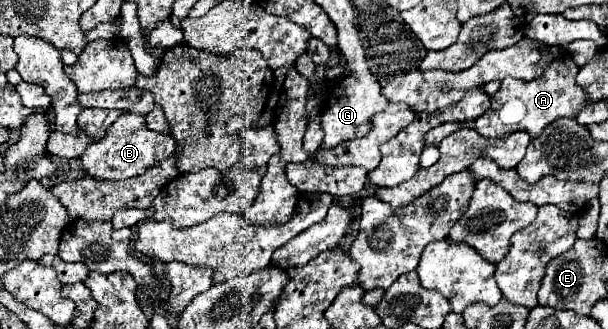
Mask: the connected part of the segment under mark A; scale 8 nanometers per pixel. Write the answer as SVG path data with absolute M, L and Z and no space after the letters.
M561 56L559 60L551 62L551 68L547 68L547 72L543 72L543 76L539 76L537 80L523 82L515 78L505 78L501 82L501 88L491 96L489 110L475 120L475 130L485 138L499 138L501 134L511 134L519 130L535 138L551 122L559 118L575 118L587 104L587 92L575 82L577 70L579 66L569 56Z

